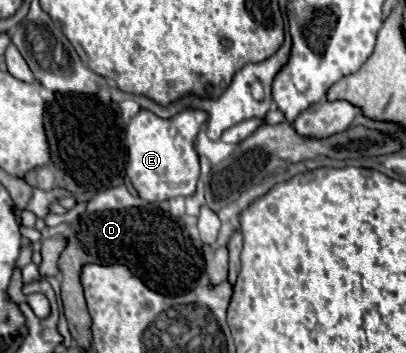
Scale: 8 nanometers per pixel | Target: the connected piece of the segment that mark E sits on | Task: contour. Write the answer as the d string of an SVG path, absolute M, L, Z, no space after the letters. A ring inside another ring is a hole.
M140 109L136 117L128 123L128 167L126 175L148 203L168 201L174 197L190 197L196 193L196 183L200 177L200 161L196 151L196 135L206 125L206 111L184 109L170 119L160 119L148 109Z

